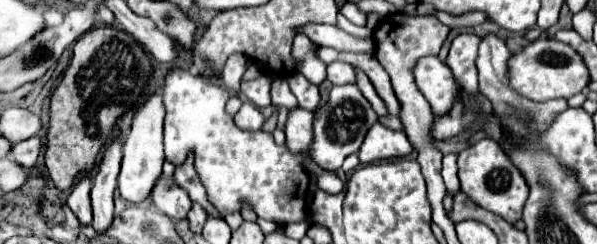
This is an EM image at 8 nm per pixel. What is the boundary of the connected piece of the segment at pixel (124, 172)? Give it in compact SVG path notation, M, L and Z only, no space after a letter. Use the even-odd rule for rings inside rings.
M153 94L147 98L147 102L135 112L131 134L123 146L123 162L121 162L121 174L119 174L119 192L127 202L139 204L149 198L151 188L155 186L155 180L159 180L163 170L163 116L165 108L161 102L161 94Z

